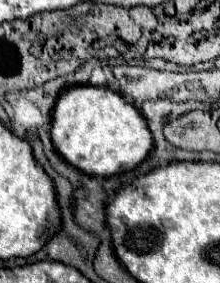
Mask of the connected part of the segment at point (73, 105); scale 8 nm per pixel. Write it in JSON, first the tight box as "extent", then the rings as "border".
{"extent":[51,86,153,176],"border":[[[73,86],[61,94],[53,110],[51,140],[57,152],[91,176],[113,176],[133,170],[153,148],[153,136],[141,112],[119,92],[105,86]]]}

